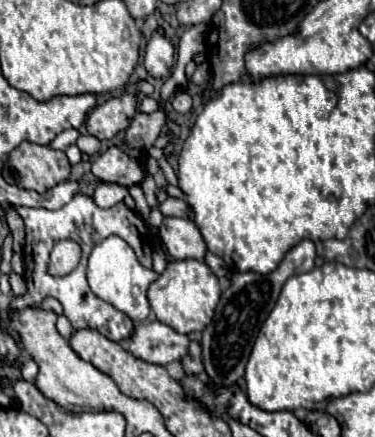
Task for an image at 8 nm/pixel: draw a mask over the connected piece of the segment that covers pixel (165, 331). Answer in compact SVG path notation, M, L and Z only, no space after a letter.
M158 320L134 326L132 334L124 342L132 356L162 366L178 362L188 352L188 336Z

